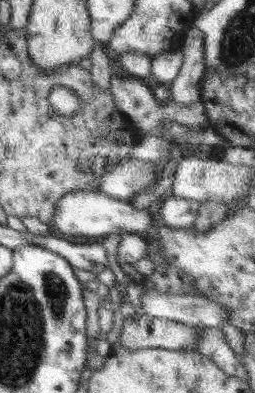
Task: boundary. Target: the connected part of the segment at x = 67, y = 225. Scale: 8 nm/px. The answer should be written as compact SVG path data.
M78 190L67 193L61 197L56 209L54 210L52 221L49 226L55 226L63 234L94 236L104 238L113 233L125 231L129 233L137 232L143 234L149 232L153 226L153 214L150 208L135 209L131 201L111 198L99 190L88 191Z

